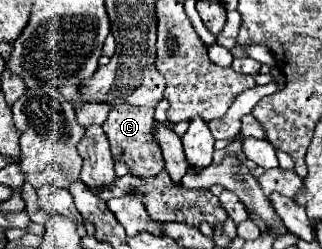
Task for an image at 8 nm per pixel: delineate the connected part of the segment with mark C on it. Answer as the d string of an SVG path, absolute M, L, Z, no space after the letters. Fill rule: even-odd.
M114 105L110 109L108 119L104 121L104 131L108 135L110 141L110 151L114 161L122 161L126 163L126 167L130 169L130 173L134 177L140 179L148 179L154 177L158 171L164 169L164 159L162 159L162 151L158 147L158 143L154 141L150 129L154 127L156 119L154 119L154 109L150 107L134 107L134 105Z

